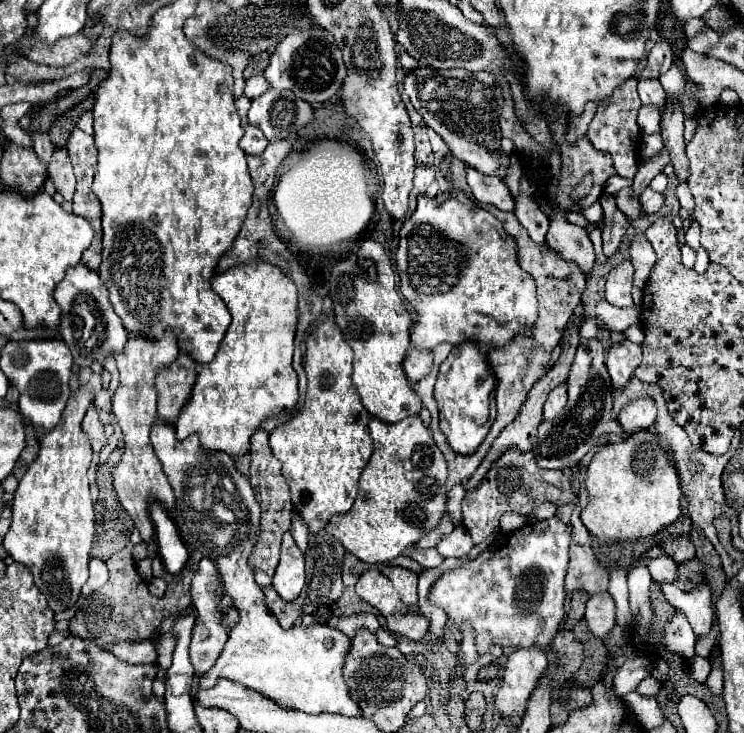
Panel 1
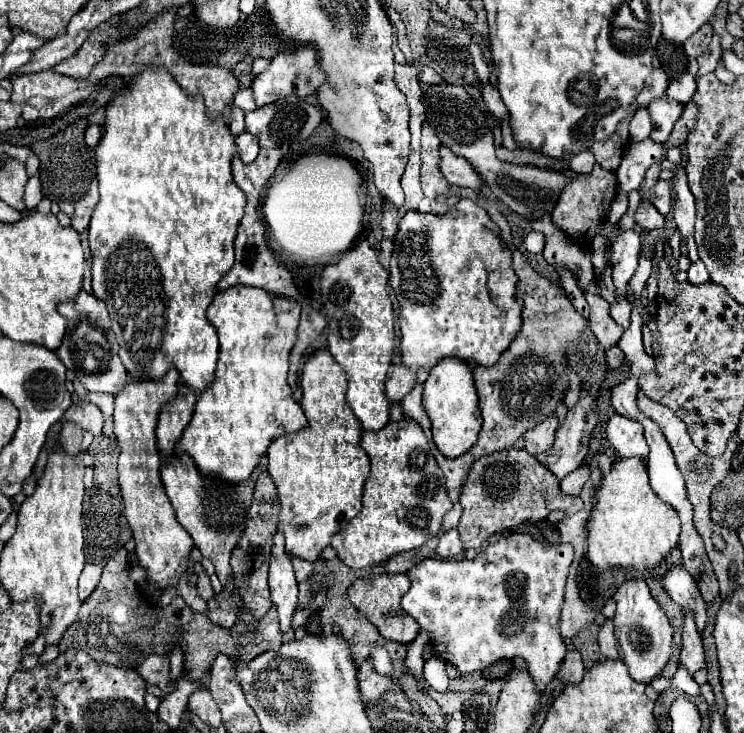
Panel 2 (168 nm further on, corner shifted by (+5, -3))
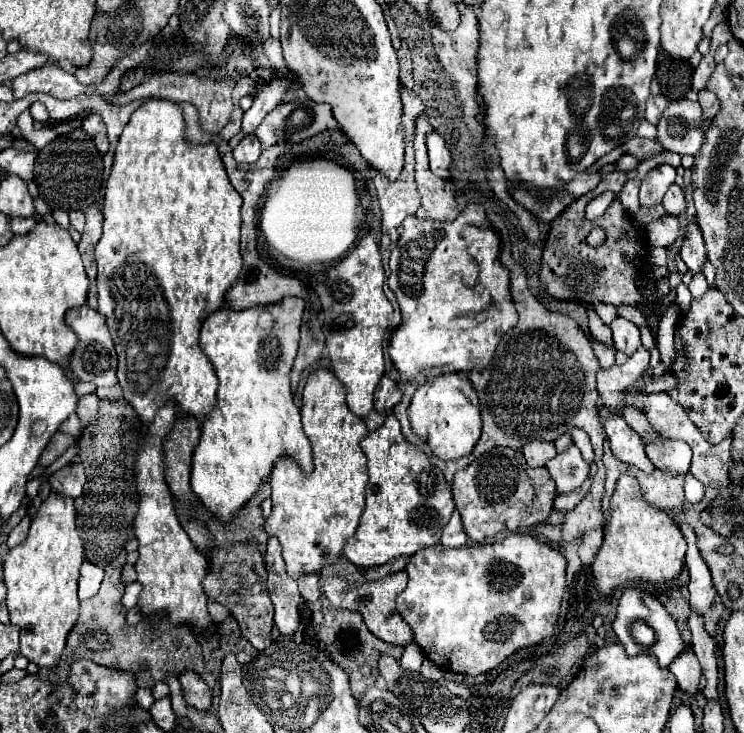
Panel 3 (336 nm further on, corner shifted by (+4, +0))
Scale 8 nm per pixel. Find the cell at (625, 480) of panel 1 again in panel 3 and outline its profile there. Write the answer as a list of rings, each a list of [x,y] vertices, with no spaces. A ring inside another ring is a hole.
[[[622,474],[618,478],[610,516],[610,524],[604,530],[604,544],[592,564],[596,588],[602,596],[612,596],[618,586],[634,580],[664,584],[678,578],[684,568],[686,540],[680,528],[672,524],[664,512],[654,510],[648,502],[644,502],[638,480],[634,476]]]

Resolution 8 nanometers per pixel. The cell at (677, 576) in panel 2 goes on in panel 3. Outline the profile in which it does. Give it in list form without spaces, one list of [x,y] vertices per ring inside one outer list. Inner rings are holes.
[[[690,614],[690,620],[688,620],[688,626],[690,626],[690,632],[692,632],[692,650],[700,662],[700,668],[702,668],[702,674],[706,676],[708,684],[704,688],[704,696],[706,700],[718,700],[718,666],[716,666],[716,644],[714,640],[706,634],[704,630],[704,620],[698,618],[698,614]]]

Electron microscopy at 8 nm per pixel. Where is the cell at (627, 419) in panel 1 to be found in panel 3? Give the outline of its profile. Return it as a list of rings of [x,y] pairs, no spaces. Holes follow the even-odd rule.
[[[620,414],[608,416],[604,422],[604,430],[608,434],[612,454],[618,460],[632,464],[646,474],[650,474],[654,470],[654,464],[650,462],[650,458],[646,458],[640,436],[634,430],[630,430],[630,426],[624,422],[624,418]]]

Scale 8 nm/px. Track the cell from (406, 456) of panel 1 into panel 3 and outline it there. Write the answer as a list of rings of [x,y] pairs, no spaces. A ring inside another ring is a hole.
[[[388,414],[384,424],[376,432],[370,432],[360,446],[368,458],[370,482],[366,486],[366,508],[360,526],[346,542],[344,556],[358,568],[370,568],[438,544],[454,512],[452,492],[444,474],[424,452],[406,442],[394,414]]]

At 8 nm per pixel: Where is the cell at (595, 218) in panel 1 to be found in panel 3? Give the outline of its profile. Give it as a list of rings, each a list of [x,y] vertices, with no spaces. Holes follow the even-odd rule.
[[[616,318],[612,322],[612,334],[614,334],[614,348],[618,352],[624,352],[626,356],[632,356],[640,346],[640,330],[636,328],[636,324],[632,324],[626,318]]]

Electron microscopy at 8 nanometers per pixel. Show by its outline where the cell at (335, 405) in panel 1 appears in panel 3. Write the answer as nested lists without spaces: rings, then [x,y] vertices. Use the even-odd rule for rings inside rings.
[[[316,370],[310,374],[304,394],[302,394],[302,426],[304,432],[310,438],[312,446],[312,458],[314,458],[314,472],[310,476],[304,476],[290,458],[278,458],[274,464],[270,486],[272,486],[272,512],[264,524],[268,534],[274,534],[282,544],[282,556],[286,562],[286,570],[290,578],[298,580],[304,574],[318,574],[324,566],[334,564],[346,540],[356,532],[356,526],[360,522],[362,510],[364,510],[364,492],[368,484],[368,466],[366,456],[360,450],[360,440],[366,438],[368,428],[366,424],[348,410],[346,406],[346,390],[340,384],[340,380],[330,370]]]

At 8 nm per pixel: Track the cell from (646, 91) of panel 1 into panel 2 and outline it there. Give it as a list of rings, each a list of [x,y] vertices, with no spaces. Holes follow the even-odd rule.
[[[663,95],[663,97],[653,99],[653,101],[647,105],[647,111],[649,111],[651,121],[653,121],[651,139],[653,139],[655,143],[663,143],[663,141],[669,137],[675,121],[681,117],[683,105]]]

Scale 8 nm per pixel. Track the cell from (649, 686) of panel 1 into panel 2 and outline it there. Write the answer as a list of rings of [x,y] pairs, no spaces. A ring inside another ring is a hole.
[[[629,579],[621,583],[617,593],[613,595],[617,601],[617,611],[613,617],[615,623],[615,637],[617,639],[617,649],[621,653],[621,661],[629,667],[629,675],[637,683],[649,685],[651,679],[661,673],[665,663],[669,661],[671,655],[671,637],[673,629],[669,625],[669,619],[665,617],[663,609],[655,603],[655,599],[649,593],[649,587],[643,579]],[[647,635],[649,645],[643,645],[641,637]]]

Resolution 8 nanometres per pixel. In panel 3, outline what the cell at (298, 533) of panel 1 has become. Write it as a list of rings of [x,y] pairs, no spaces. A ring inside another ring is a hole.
[[[304,574],[300,580],[298,580],[298,588],[300,588],[300,594],[304,598],[304,602],[308,606],[312,606],[318,598],[320,598],[320,590],[318,590],[318,576],[316,574]]]

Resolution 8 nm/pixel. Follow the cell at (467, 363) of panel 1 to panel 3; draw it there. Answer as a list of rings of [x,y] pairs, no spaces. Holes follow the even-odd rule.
[[[440,374],[418,386],[408,408],[408,418],[412,430],[426,440],[432,454],[440,460],[456,460],[468,456],[482,434],[476,390],[460,374]]]

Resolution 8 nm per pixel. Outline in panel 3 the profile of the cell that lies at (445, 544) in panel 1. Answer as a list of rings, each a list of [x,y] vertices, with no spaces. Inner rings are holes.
[[[454,512],[452,518],[450,518],[450,522],[446,524],[446,528],[442,532],[442,546],[444,548],[462,548],[466,542],[468,542],[468,536],[464,532],[460,514]]]

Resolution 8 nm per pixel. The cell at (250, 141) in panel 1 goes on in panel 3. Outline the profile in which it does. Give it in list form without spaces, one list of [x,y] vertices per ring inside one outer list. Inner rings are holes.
[[[254,136],[244,138],[244,140],[232,150],[234,160],[236,160],[236,162],[246,162],[246,164],[256,162],[256,160],[260,158],[260,152],[262,152],[260,142],[258,142],[258,138],[254,138]]]

